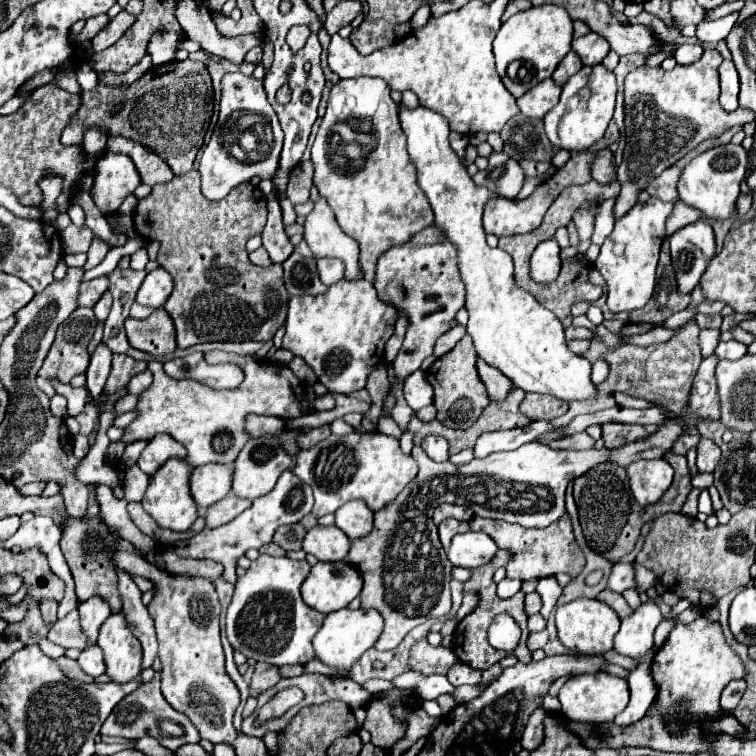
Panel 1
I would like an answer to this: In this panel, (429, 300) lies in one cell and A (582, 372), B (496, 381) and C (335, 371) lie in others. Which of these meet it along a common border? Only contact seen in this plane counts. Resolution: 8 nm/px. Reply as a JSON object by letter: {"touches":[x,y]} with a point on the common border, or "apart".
{"A":{"touches":[457,260]},"B":"apart","C":{"touches":[384,302]}}

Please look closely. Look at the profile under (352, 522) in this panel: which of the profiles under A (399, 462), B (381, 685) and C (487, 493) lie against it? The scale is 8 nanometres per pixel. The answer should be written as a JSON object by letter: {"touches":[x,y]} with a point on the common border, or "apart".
{"A":{"touches":[353,500]},"B":"apart","C":{"touches":[370,531]}}

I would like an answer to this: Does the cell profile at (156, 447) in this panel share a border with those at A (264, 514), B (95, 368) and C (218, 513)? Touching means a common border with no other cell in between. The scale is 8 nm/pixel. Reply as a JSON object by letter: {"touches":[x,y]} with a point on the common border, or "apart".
{"A":"apart","B":"apart","C":"apart"}

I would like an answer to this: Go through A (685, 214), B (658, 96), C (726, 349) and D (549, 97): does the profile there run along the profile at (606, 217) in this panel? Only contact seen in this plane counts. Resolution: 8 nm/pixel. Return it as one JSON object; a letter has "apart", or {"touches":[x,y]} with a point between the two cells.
{"A":"apart","B":{"touches":[613,209]},"C":"apart","D":"apart"}

